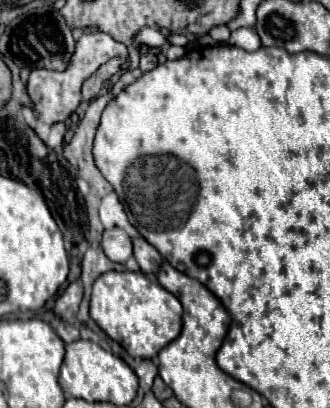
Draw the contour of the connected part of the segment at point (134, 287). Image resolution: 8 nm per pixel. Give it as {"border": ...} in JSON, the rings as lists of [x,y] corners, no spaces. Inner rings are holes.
{"border":[[[108,271],[94,281],[90,317],[100,329],[120,343],[132,357],[152,359],[162,347],[174,341],[182,329],[182,305],[158,281],[134,271]]]}

